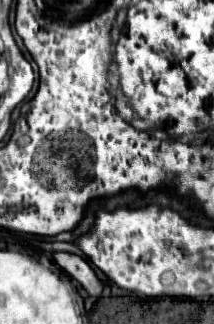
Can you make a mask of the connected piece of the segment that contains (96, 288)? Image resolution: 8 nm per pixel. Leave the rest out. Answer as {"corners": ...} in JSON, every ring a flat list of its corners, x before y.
{"corners":[[54,252,54,262,66,270,74,280,78,280,82,284,82,288,90,294,90,296,98,296,102,292,102,284,100,280,96,278,94,270,90,268,90,264,76,256,76,254,68,254,68,252]]}

